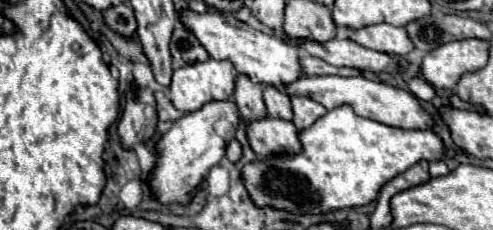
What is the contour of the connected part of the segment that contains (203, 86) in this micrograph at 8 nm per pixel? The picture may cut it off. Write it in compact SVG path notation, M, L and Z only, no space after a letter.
M207 59L205 63L193 63L189 67L175 69L173 81L171 81L171 87L169 87L169 99L179 111L185 111L185 113L197 111L205 103L229 99L235 91L235 77L237 77L237 73L233 71L233 65L229 61Z

